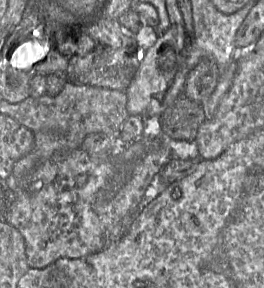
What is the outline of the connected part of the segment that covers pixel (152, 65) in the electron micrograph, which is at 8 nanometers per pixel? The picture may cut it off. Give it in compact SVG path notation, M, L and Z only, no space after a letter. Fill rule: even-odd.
M169 27L145 51L139 67L125 91L127 96L126 109L129 115L159 117L183 93L187 75L187 67L185 67L183 58L183 48L186 44L187 33L180 33L175 27Z

